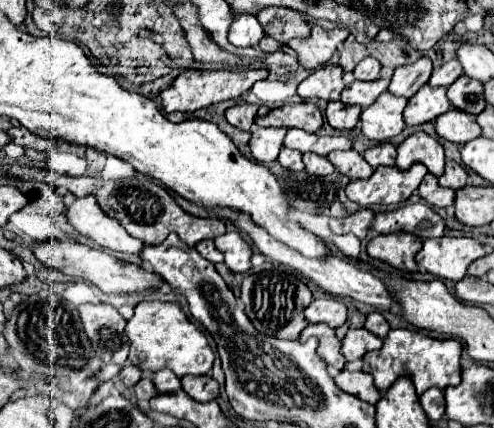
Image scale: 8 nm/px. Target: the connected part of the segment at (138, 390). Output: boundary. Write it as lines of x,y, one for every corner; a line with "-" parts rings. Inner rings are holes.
145,375
133,389
135,389
135,397
137,397
137,399
147,399
147,401
149,401
151,397
157,395
157,389
155,389
153,381
151,381
147,375

